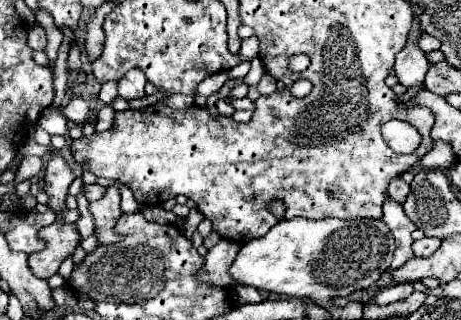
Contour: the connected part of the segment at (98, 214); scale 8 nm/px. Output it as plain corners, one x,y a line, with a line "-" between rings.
108,186
100,200
90,202
90,212
98,228
98,244
114,244
114,240
120,240
120,236
114,234
114,224
122,214
118,186

